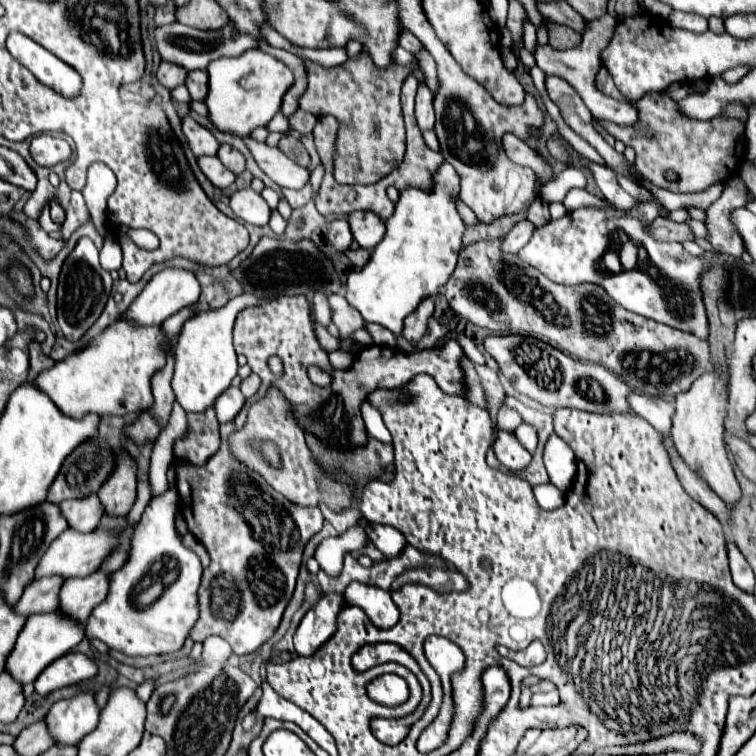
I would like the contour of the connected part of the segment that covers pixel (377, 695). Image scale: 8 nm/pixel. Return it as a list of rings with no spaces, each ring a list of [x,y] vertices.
[[[384,674],[374,678],[370,686],[366,686],[366,692],[378,704],[400,706],[400,702],[404,702],[408,696],[408,684],[396,674]]]

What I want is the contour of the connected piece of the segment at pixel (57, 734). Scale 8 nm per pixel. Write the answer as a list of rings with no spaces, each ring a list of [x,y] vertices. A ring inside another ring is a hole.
[[[80,694],[70,700],[56,702],[44,722],[56,744],[76,746],[88,732],[98,726],[98,706],[92,694]]]

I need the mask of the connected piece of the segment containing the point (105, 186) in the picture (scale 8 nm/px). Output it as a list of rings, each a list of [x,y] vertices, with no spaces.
[[[94,162],[88,168],[88,184],[82,190],[88,212],[96,230],[108,230],[106,226],[106,202],[116,188],[114,172],[102,162]]]

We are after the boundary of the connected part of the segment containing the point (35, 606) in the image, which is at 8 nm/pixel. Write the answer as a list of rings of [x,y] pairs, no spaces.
[[[50,576],[34,580],[20,600],[14,604],[14,612],[20,616],[32,616],[32,614],[48,614],[54,612],[58,606],[58,590],[62,586],[62,578]]]

